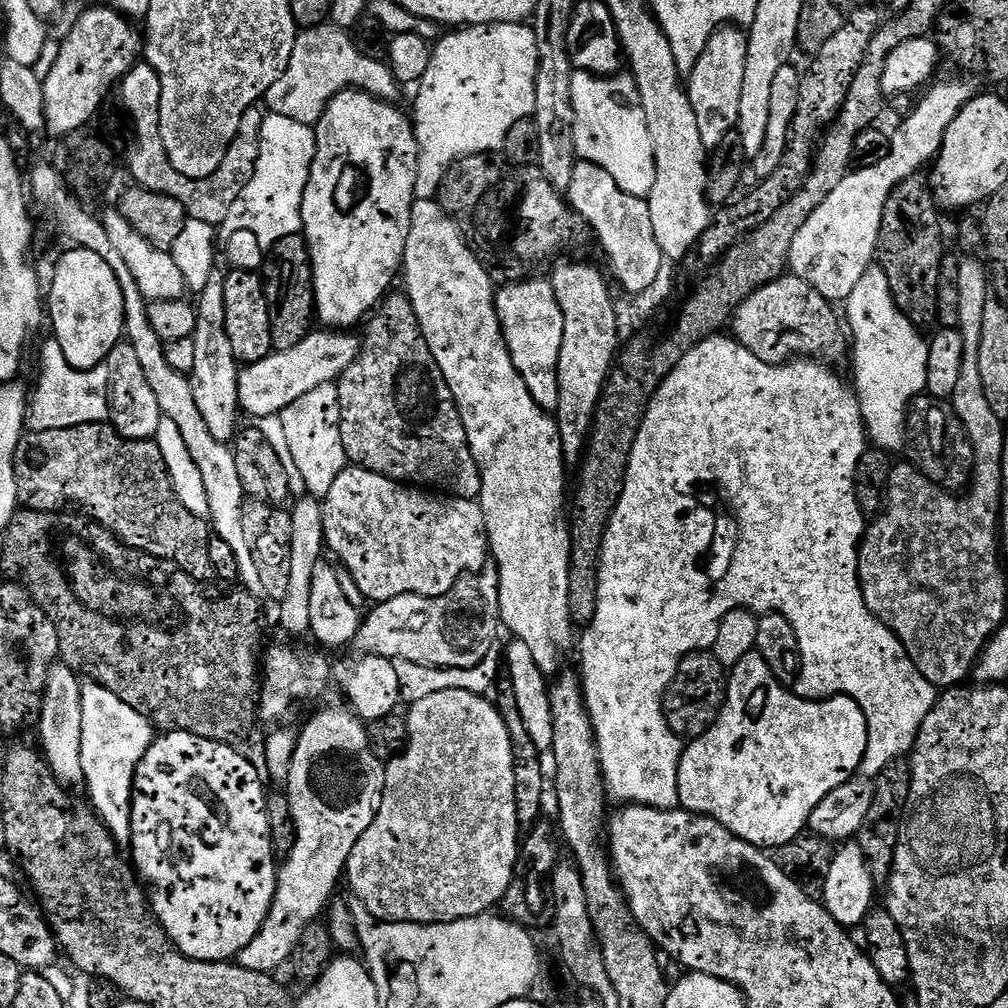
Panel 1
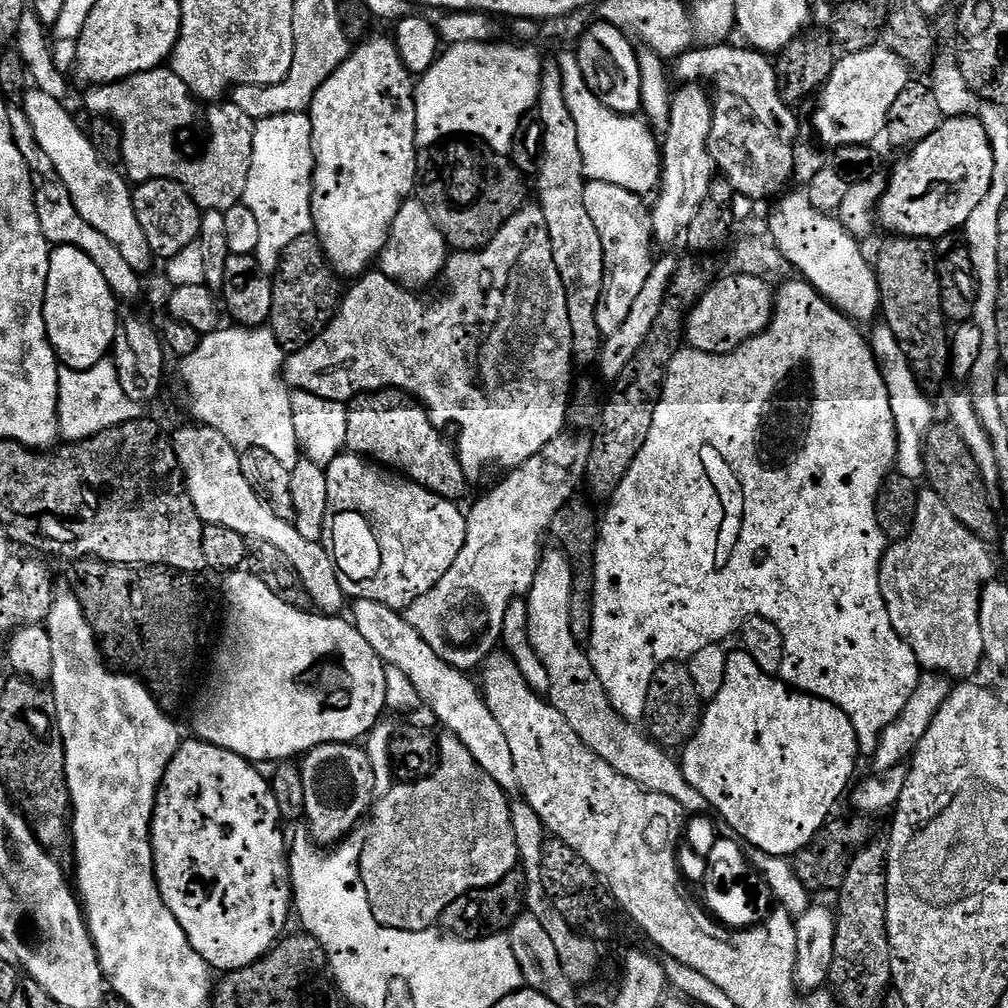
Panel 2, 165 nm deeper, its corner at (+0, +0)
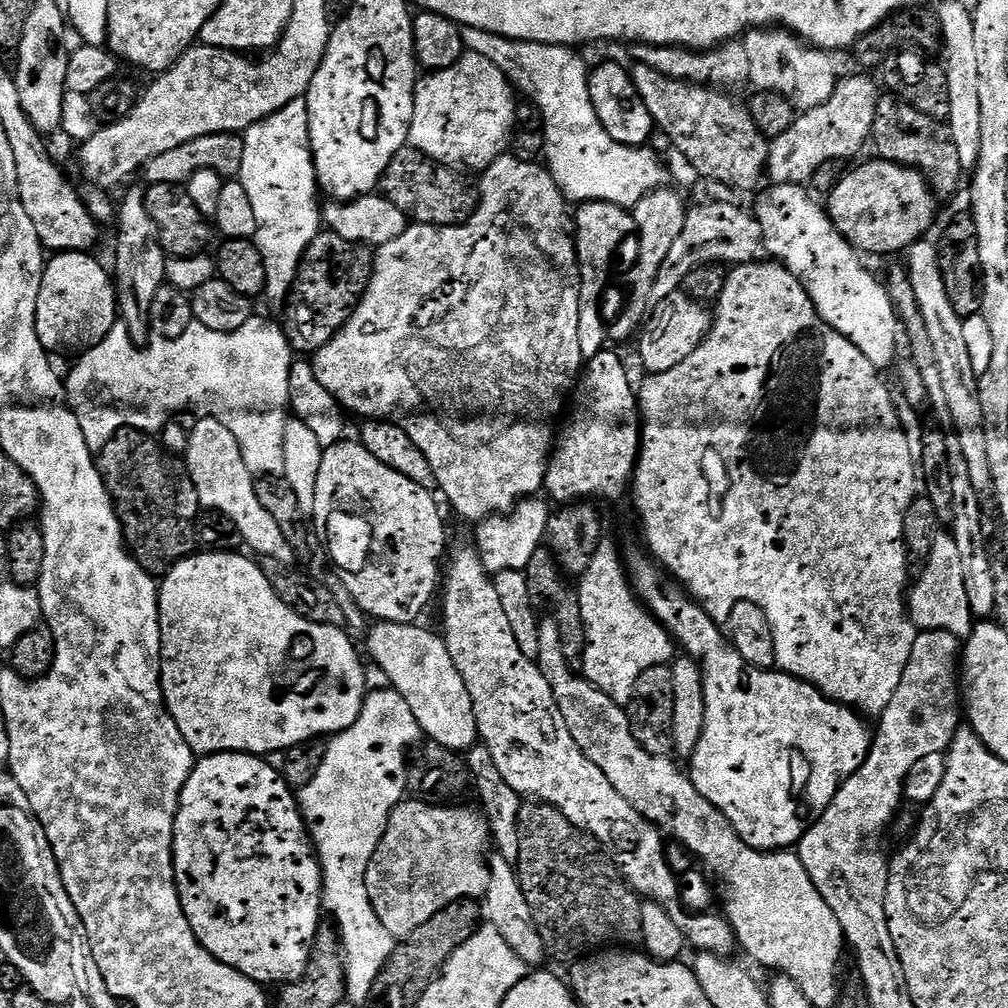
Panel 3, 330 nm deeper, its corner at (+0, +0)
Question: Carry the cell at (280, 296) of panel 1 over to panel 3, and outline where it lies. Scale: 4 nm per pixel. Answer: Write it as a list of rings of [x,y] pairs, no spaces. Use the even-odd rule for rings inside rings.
[[[321,230],[314,242],[310,242],[286,301],[291,339],[297,345],[300,343],[308,354],[326,346],[352,317],[372,277],[373,259],[374,252],[369,245],[350,242],[327,230]]]

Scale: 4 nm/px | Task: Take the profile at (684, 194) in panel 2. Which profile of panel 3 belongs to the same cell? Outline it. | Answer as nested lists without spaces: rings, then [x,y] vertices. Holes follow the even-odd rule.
[[[665,186],[651,192],[642,202],[638,202],[635,208],[631,209],[632,222],[635,231],[640,232],[640,253],[636,256],[636,265],[632,268],[628,280],[632,283],[632,293],[628,296],[628,305],[620,312],[620,317],[616,321],[611,321],[610,336],[615,340],[628,340],[637,335],[643,329],[649,315],[650,305],[653,303],[652,291],[654,282],[658,278],[658,270],[662,270],[662,262],[666,262],[666,254],[670,254],[670,249],[674,246],[678,234],[682,234],[682,226],[686,222],[688,208],[684,200],[679,196],[679,191]]]

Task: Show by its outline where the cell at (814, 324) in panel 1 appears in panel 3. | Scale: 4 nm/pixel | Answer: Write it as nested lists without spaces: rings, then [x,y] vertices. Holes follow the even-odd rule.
[[[684,291],[670,294],[651,309],[650,315],[639,333],[640,364],[645,373],[657,376],[666,370],[674,370],[678,362],[686,362],[694,350],[708,337],[714,316],[703,303],[692,299]]]

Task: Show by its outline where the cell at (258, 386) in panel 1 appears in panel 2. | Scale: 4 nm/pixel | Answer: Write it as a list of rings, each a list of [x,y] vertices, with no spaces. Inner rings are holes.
[[[528,202],[525,203],[524,207],[514,214],[514,218],[510,218],[505,224],[499,228],[496,235],[484,245],[483,248],[478,248],[474,252],[456,252],[455,254],[449,255],[448,263],[444,266],[442,273],[442,280],[448,283],[448,293],[445,294],[441,300],[436,300],[433,304],[423,304],[418,297],[415,296],[415,291],[409,290],[405,285],[392,280],[387,274],[379,270],[369,271],[367,274],[359,277],[355,281],[356,284],[352,289],[347,289],[346,295],[341,299],[340,310],[336,313],[336,317],[333,318],[329,324],[324,327],[324,332],[318,338],[314,338],[307,344],[302,350],[291,353],[284,361],[284,382],[288,385],[289,389],[298,392],[309,392],[314,394],[318,398],[326,398],[327,400],[338,400],[341,402],[351,401],[353,398],[363,396],[370,392],[378,392],[381,390],[395,390],[397,392],[406,392],[413,400],[419,402],[426,409],[432,427],[441,430],[449,430],[448,428],[457,428],[460,433],[457,434],[456,440],[454,439],[454,447],[457,456],[460,458],[460,465],[462,470],[466,474],[466,478],[469,482],[476,482],[480,480],[484,475],[487,474],[488,468],[492,468],[495,464],[501,464],[504,470],[511,470],[522,466],[522,462],[526,462],[530,458],[534,458],[534,454],[538,454],[542,450],[542,446],[546,446],[546,442],[550,442],[554,437],[560,435],[561,432],[565,431],[566,421],[568,419],[568,410],[570,407],[570,393],[574,388],[574,375],[572,376],[572,368],[574,369],[574,357],[572,355],[572,335],[570,334],[570,310],[566,306],[566,290],[564,289],[564,283],[562,278],[558,274],[558,266],[554,266],[554,254],[552,253],[552,243],[550,242],[550,234],[546,230],[546,218],[542,214],[539,203]]]

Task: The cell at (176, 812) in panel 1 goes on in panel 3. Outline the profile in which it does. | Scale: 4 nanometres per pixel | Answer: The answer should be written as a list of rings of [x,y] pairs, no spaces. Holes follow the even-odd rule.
[[[214,752],[201,755],[193,763],[190,778],[180,795],[180,805],[174,822],[172,857],[176,867],[176,885],[182,902],[182,910],[186,914],[198,942],[204,949],[219,964],[225,964],[234,970],[238,970],[248,980],[254,980],[261,986],[269,986],[268,984],[283,986],[304,977],[304,971],[312,953],[312,943],[322,923],[320,912],[322,916],[324,874],[320,870],[320,862],[312,843],[312,837],[308,835],[293,789],[289,788],[287,782],[284,781],[283,775],[277,769],[275,772],[264,760],[267,759],[247,752]]]

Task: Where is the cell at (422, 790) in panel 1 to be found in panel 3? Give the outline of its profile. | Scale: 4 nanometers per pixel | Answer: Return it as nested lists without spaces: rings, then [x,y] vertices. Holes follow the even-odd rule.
[[[405,799],[390,814],[382,842],[370,858],[366,894],[370,894],[370,906],[374,906],[378,922],[393,938],[414,934],[422,922],[454,902],[479,901],[488,893],[488,819],[483,811],[452,807],[456,806]]]

